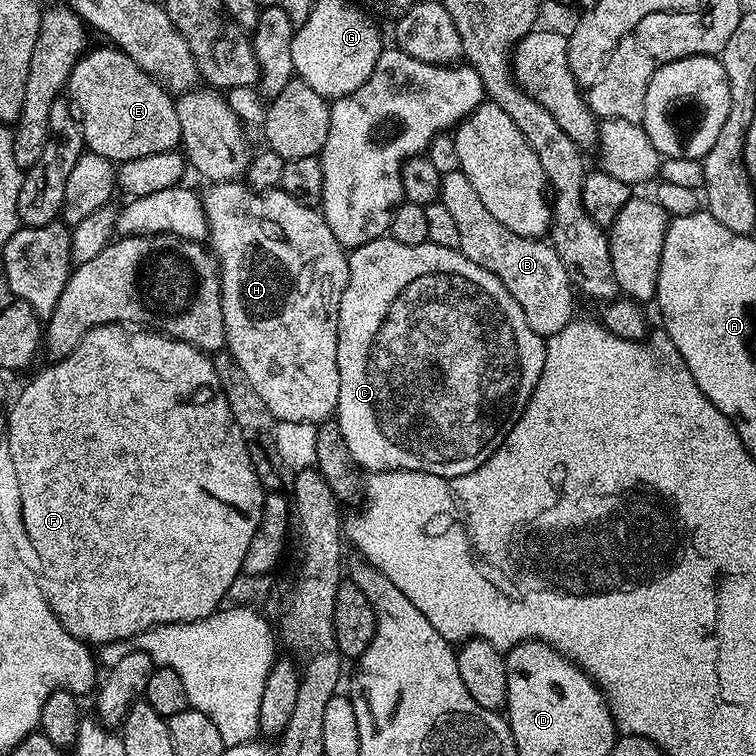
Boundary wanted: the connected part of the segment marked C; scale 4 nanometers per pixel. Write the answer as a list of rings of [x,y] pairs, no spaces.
[[[381,238],[374,242],[366,242],[366,246],[351,249],[348,252],[348,281],[338,310],[338,378],[340,379],[340,385],[338,386],[338,406],[334,419],[342,430],[342,438],[346,438],[346,446],[349,448],[354,462],[368,474],[374,472],[429,472],[439,476],[461,476],[478,470],[478,466],[482,466],[490,459],[505,434],[516,425],[518,418],[524,412],[524,407],[528,405],[530,394],[534,390],[534,386],[538,386],[538,378],[542,374],[542,366],[546,362],[545,343],[545,337],[538,335],[534,330],[530,330],[530,326],[526,322],[526,314],[522,314],[522,306],[518,306],[518,302],[514,302],[510,290],[506,290],[506,286],[502,286],[502,282],[498,282],[498,278],[494,278],[494,274],[490,274],[490,270],[470,262],[470,258],[466,258],[455,248],[434,246],[429,243],[419,244],[418,246],[402,246],[402,242],[397,240]]]

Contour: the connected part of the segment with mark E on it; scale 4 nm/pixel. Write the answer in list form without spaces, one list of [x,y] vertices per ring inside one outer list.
[[[115,46],[104,47],[108,48],[93,47],[81,56],[70,74],[66,89],[71,103],[78,109],[80,129],[84,131],[87,151],[102,154],[102,158],[113,162],[146,158],[146,154],[173,151],[180,142],[175,99],[167,88],[162,87],[157,80],[149,78],[125,52],[121,52]]]

